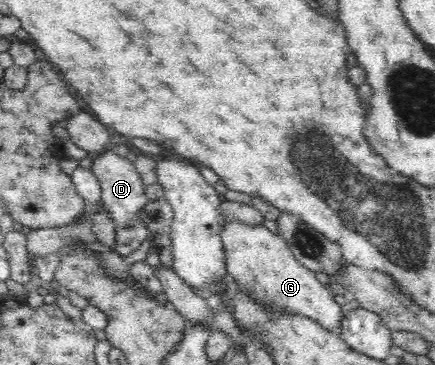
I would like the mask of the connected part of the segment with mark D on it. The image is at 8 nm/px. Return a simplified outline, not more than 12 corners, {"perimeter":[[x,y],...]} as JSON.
{"perimeter":[[109,147],[90,170],[116,222],[118,252],[134,254],[149,236],[135,218],[147,202],[131,156]]}

